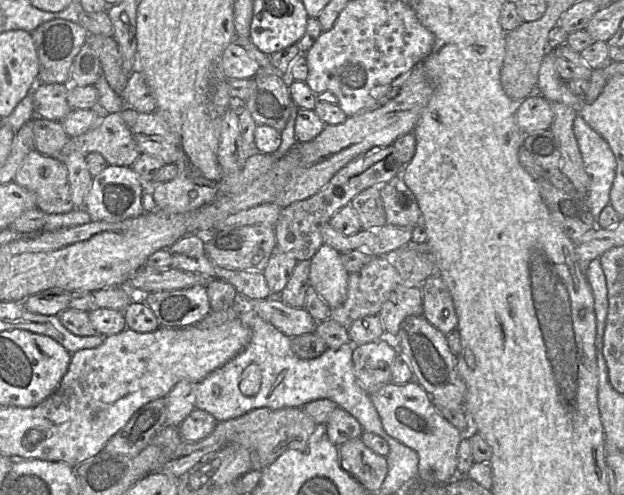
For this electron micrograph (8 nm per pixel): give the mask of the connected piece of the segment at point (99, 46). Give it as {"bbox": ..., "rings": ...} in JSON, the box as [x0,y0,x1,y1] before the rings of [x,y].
{"bbox":[87,34,129,96],"rings":[[[89,34],[87,43],[94,49],[100,60],[103,74],[112,90],[119,96],[128,84],[129,75],[123,69],[123,59],[118,43],[112,36]]]}

